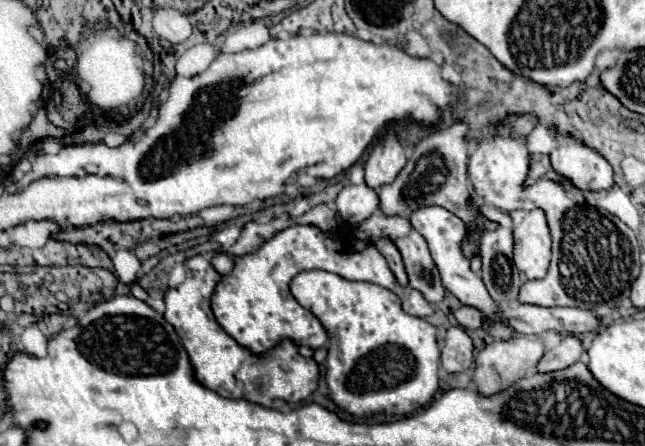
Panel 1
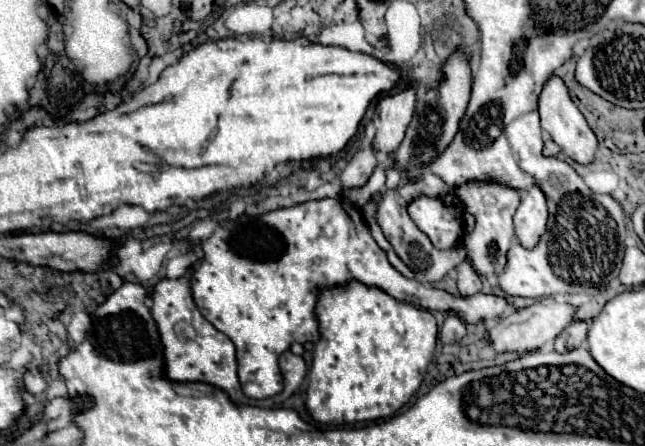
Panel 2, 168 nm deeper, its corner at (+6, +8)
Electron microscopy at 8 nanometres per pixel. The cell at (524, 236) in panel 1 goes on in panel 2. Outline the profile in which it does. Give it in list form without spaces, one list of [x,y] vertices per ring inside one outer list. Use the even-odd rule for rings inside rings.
[[[533,186],[527,192],[523,192],[521,204],[513,216],[515,234],[523,248],[527,250],[535,248],[535,244],[539,242],[547,228],[548,217],[547,200],[541,188]]]

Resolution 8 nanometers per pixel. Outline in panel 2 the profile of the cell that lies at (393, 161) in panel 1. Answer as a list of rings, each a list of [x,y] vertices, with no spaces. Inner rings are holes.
[[[405,90],[379,100],[373,138],[375,152],[393,154],[399,148],[405,130],[411,124],[413,108],[415,108],[415,90]]]

